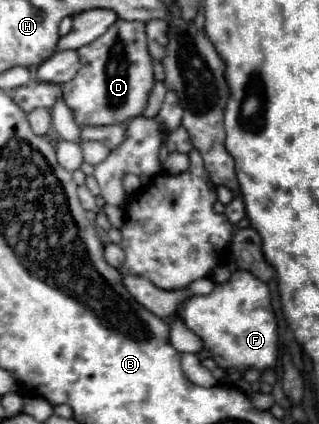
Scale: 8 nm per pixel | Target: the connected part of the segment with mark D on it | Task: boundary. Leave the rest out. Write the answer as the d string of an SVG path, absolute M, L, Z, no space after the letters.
M118 19L116 23L112 23L108 27L108 31L102 37L98 37L96 41L80 47L78 53L80 53L82 69L78 71L78 75L70 83L62 85L64 101L66 101L66 95L68 95L66 103L74 111L74 117L76 117L78 125L114 125L114 123L122 123L122 121L132 119L132 117L142 113L142 109L146 107L148 93L154 85L154 71L152 71L150 53L148 53L148 47L146 47L144 23Z

